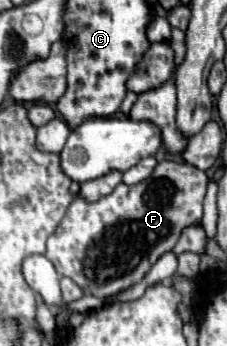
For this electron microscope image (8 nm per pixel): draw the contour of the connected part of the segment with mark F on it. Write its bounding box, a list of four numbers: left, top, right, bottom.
[46,160,206,298]

